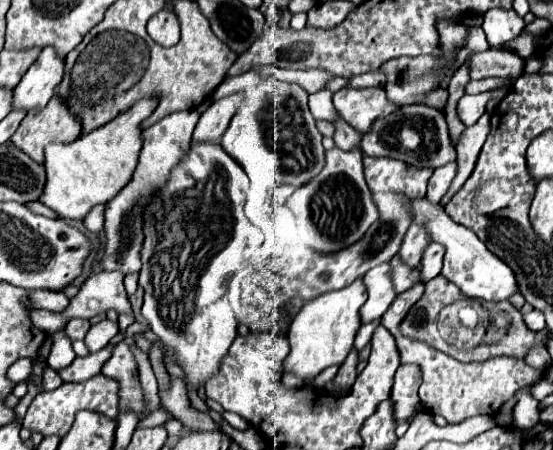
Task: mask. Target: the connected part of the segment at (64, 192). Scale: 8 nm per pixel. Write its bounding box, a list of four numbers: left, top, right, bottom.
[40,99,156,221]

